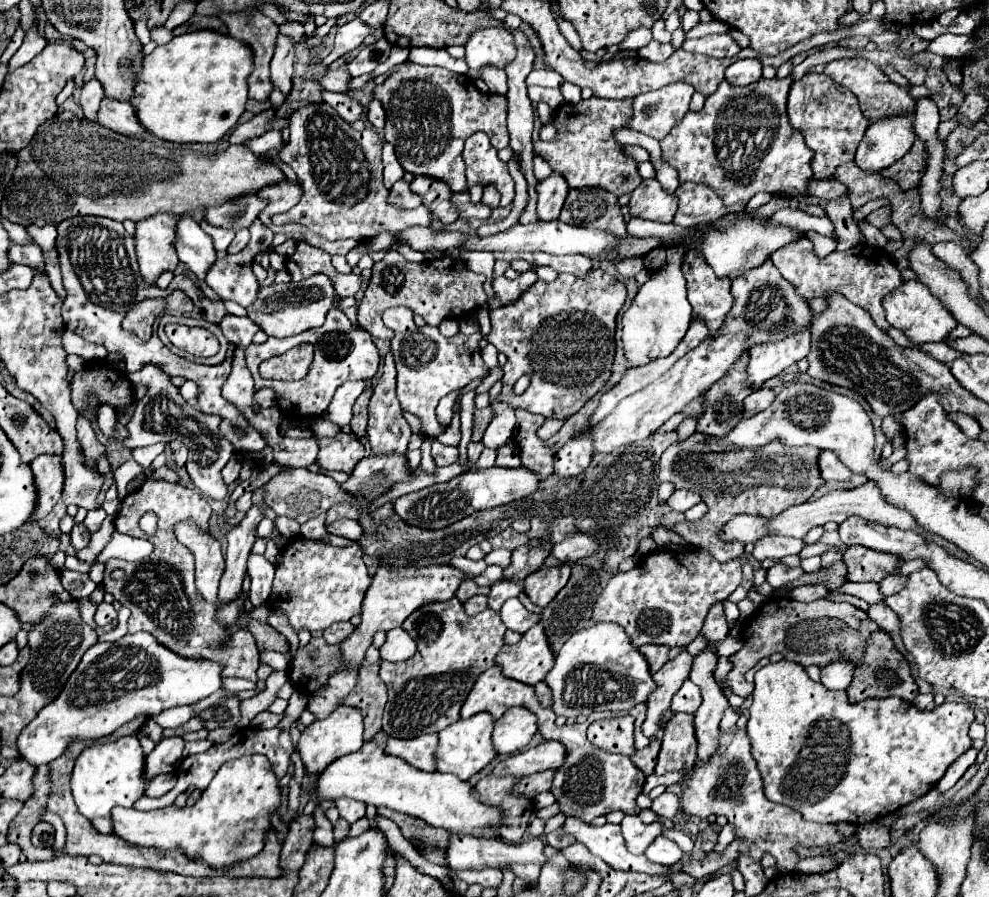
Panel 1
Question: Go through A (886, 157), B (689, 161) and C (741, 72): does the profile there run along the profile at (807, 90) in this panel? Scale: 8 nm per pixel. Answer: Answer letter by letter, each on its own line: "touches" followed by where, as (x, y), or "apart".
A: touches (860, 141)
B: touches (798, 131)
C: apart

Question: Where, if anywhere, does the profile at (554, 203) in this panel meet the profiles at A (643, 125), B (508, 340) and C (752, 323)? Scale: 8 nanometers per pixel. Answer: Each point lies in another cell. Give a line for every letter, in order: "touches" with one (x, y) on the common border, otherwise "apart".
A: apart
B: apart
C: apart

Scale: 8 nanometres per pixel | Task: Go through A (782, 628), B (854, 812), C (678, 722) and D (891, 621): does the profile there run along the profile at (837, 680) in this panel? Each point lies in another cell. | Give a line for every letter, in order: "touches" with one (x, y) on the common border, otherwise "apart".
A: touches (841, 660)
B: touches (831, 689)
C: apart
D: apart

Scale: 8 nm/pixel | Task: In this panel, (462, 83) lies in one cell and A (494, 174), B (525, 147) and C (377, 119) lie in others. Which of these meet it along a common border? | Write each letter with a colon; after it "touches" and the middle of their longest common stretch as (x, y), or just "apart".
A: touches (464, 147)
B: touches (506, 120)
C: touches (383, 109)

